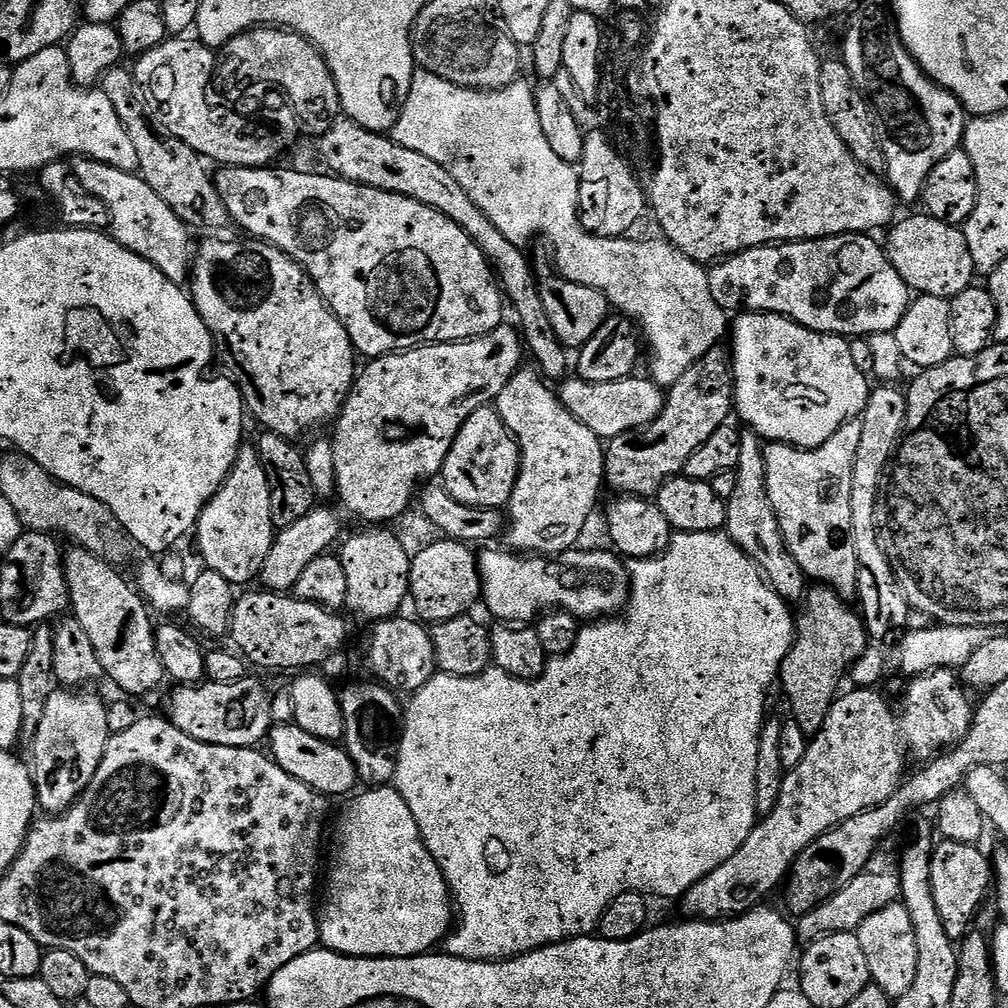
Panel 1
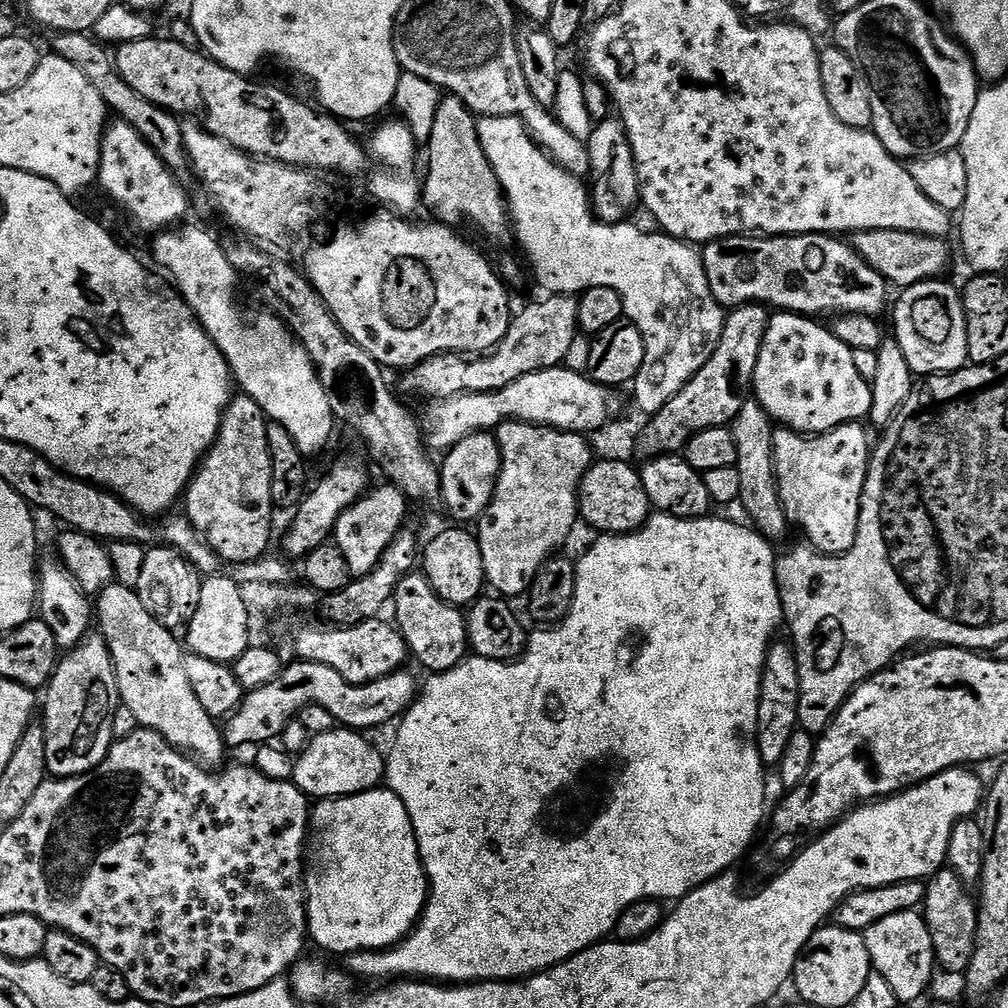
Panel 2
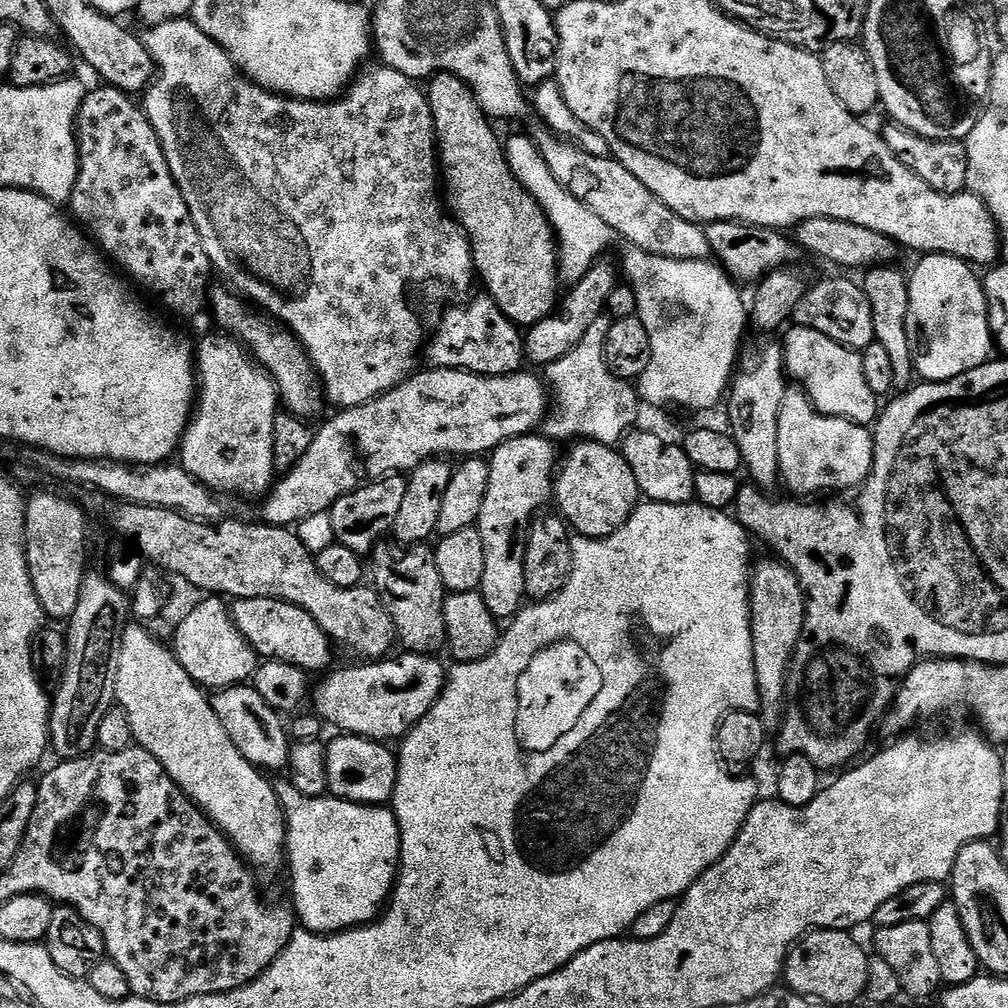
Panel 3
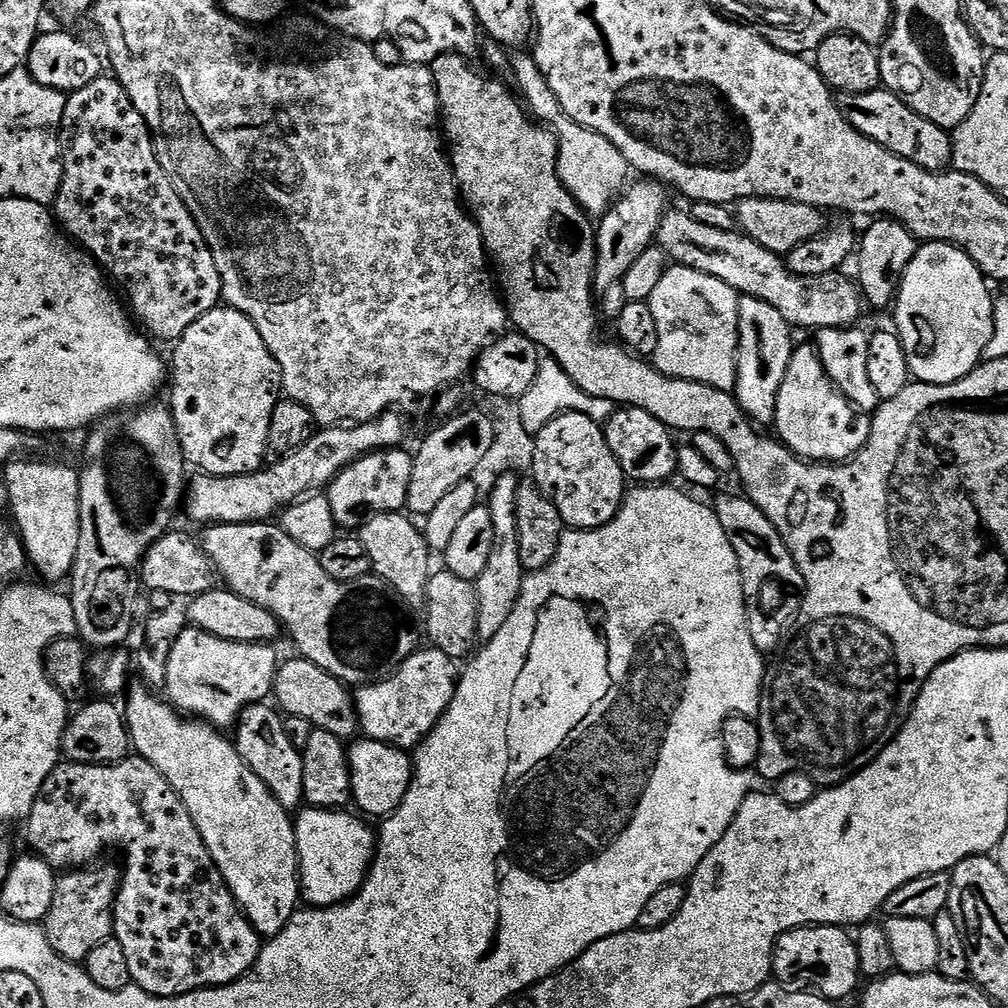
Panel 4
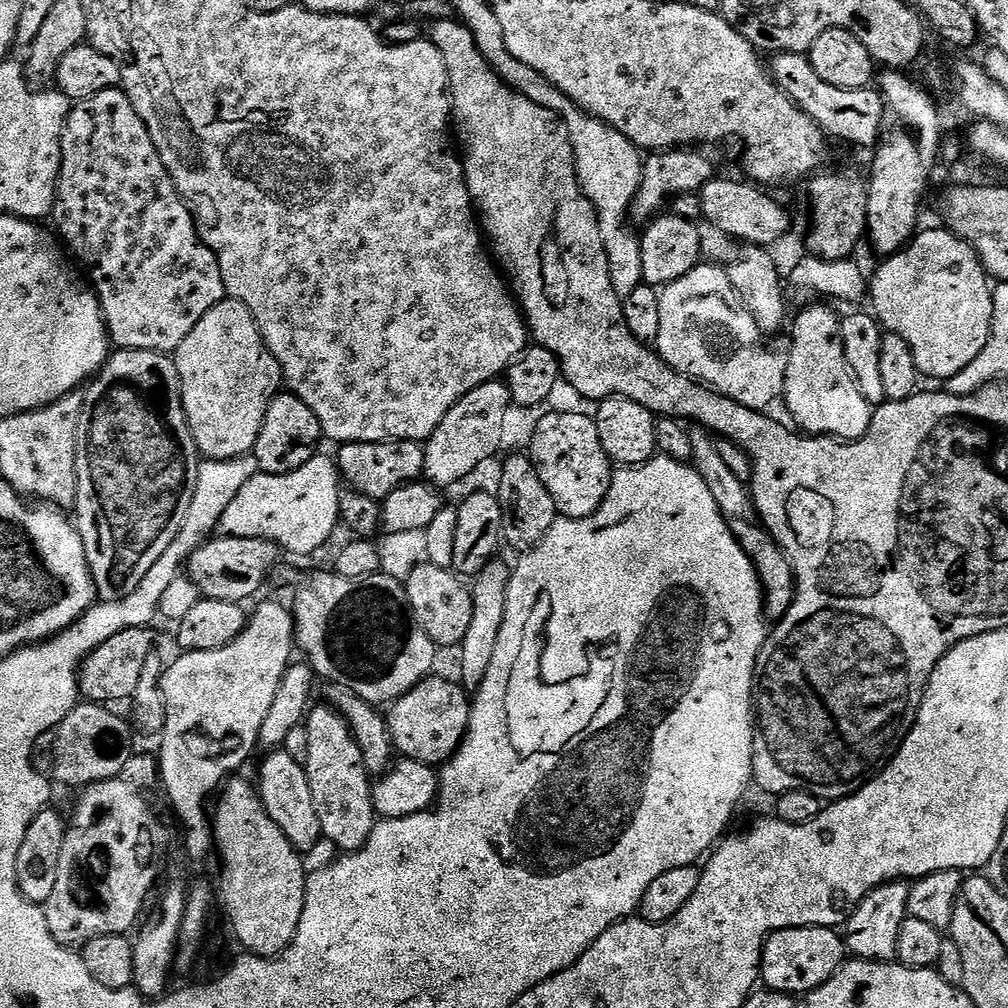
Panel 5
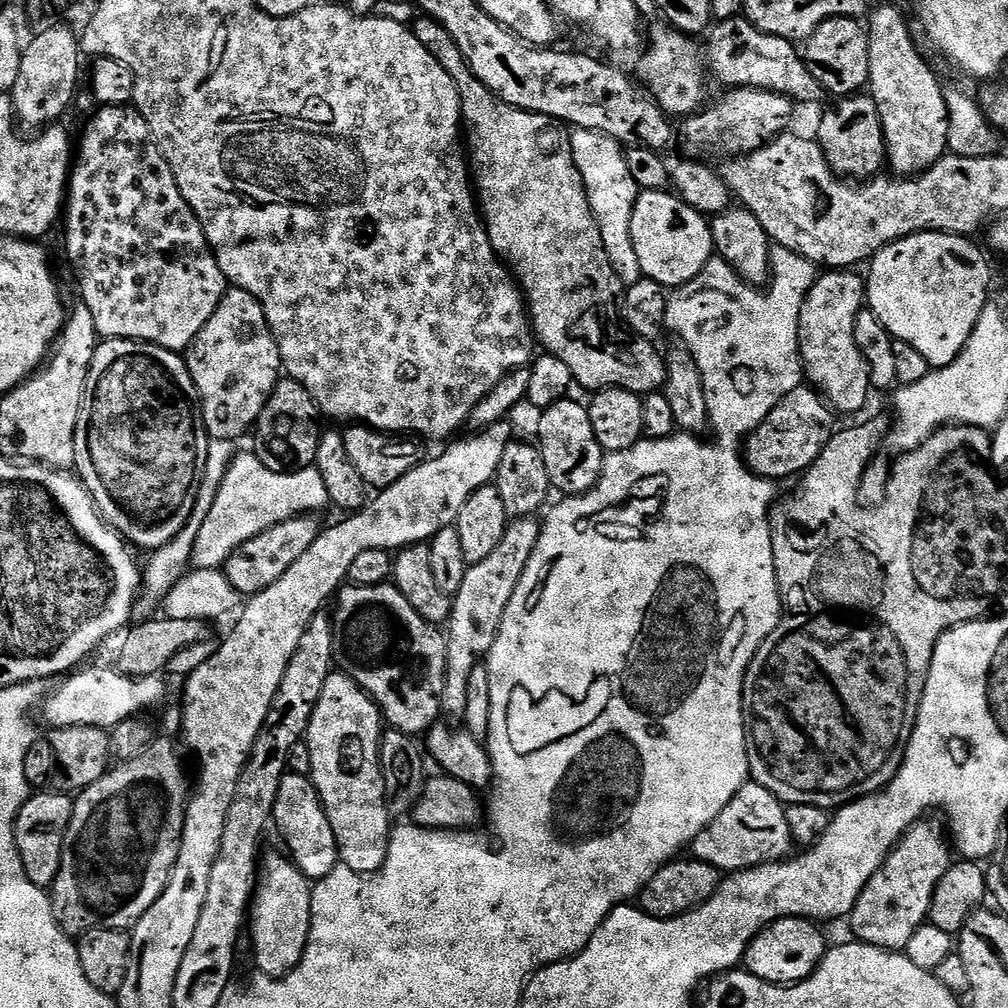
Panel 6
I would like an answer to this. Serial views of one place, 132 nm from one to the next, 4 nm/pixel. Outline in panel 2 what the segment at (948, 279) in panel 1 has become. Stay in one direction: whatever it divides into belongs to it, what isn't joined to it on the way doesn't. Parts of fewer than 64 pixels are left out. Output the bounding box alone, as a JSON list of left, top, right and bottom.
[850,230,948,290]

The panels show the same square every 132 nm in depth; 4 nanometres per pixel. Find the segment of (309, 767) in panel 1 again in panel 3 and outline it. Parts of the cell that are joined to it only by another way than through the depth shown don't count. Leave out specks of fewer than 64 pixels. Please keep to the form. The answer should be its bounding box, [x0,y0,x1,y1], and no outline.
[326,734,396,805]

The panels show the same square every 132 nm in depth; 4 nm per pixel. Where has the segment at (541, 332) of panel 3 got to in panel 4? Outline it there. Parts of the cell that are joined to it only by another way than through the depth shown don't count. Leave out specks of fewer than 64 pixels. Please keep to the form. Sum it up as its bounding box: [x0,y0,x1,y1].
[594,178,669,294]

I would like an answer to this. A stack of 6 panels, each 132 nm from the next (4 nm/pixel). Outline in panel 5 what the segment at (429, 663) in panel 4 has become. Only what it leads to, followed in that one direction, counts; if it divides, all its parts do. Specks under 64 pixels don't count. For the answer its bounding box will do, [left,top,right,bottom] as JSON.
[387,674,472,766]

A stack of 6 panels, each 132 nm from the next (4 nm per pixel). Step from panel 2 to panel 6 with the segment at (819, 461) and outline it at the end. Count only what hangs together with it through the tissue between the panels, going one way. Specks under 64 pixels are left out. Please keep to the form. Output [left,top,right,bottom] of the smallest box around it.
[800,270,873,413]

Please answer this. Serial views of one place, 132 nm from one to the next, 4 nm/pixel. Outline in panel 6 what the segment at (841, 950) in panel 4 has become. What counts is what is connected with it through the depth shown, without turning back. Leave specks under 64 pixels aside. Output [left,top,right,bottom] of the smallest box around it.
[742,916,826,984]

